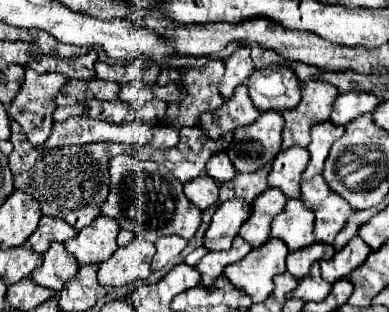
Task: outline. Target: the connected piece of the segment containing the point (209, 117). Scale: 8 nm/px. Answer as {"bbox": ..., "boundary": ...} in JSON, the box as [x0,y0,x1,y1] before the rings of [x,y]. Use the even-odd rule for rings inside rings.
{"bbox":[197,86,261,140],"boundary":[[[237,86],[235,94],[229,100],[225,100],[221,108],[201,114],[197,126],[203,130],[203,134],[217,140],[227,132],[233,132],[235,128],[253,124],[253,120],[259,118],[259,114],[261,112],[251,104],[247,86]]]}

